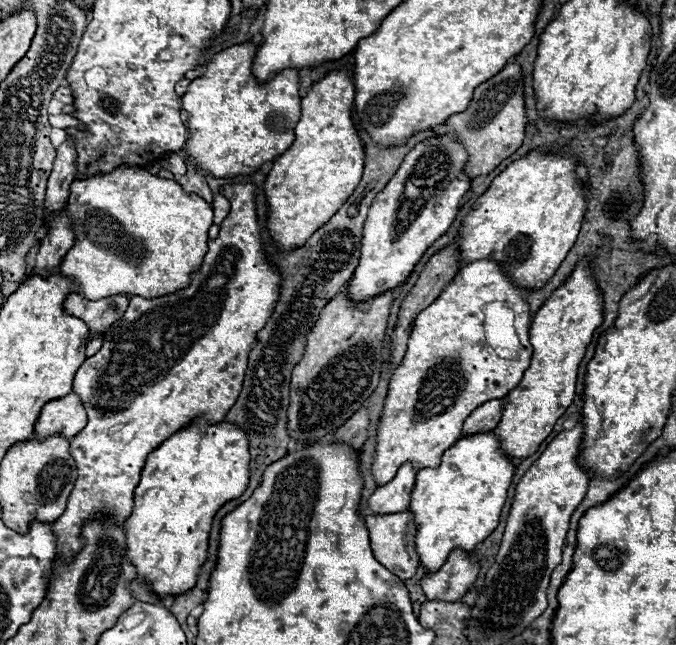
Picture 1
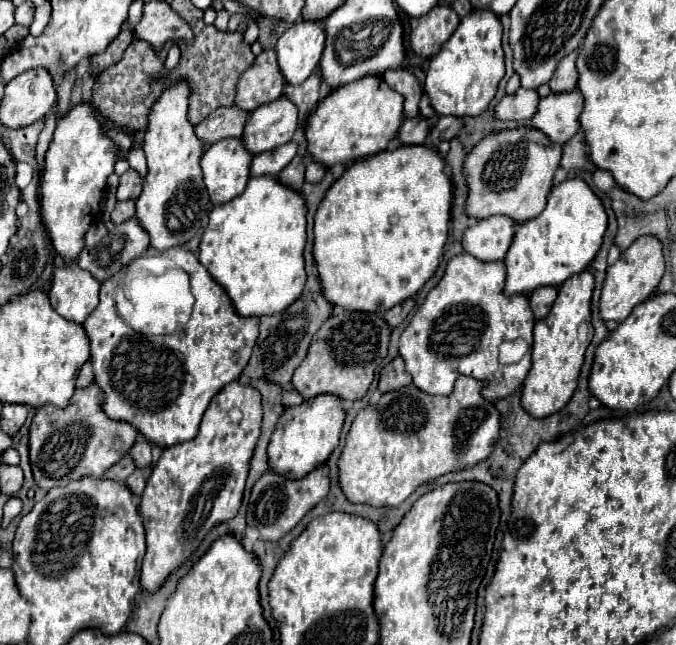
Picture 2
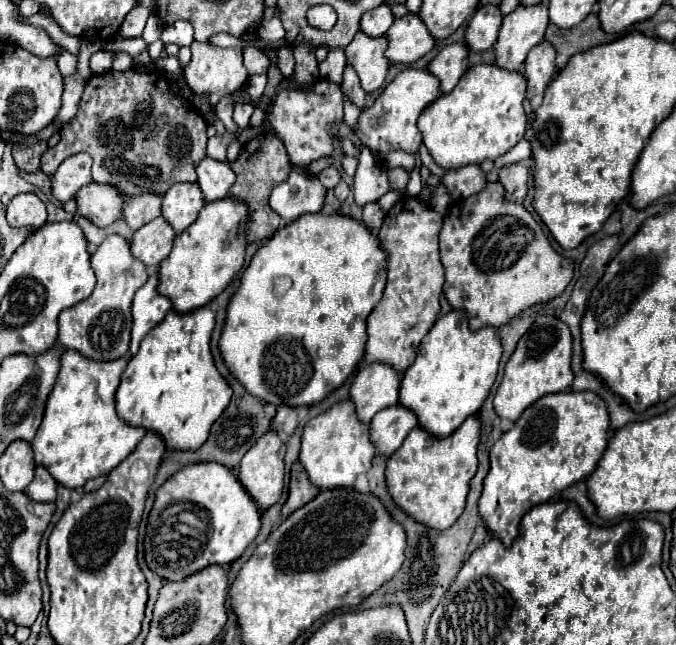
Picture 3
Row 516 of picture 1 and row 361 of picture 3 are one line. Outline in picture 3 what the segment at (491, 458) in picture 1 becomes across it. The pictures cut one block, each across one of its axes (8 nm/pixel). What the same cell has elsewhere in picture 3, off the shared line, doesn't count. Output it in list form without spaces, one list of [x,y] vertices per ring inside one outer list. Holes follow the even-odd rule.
[[[452,310],[440,316],[426,338],[420,342],[414,364],[406,370],[398,404],[412,410],[418,418],[418,426],[436,438],[448,438],[468,416],[474,416],[486,400],[502,356],[496,330],[468,330],[464,326],[464,314]]]

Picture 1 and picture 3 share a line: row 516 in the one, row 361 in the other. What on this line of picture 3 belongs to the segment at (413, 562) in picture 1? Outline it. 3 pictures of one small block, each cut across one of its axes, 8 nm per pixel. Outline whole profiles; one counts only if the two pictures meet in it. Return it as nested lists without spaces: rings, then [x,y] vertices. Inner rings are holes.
[[[402,196],[386,214],[378,240],[388,256],[388,282],[380,304],[368,316],[368,364],[388,364],[398,374],[404,374],[414,362],[422,338],[434,326],[440,312],[440,292],[444,284],[444,266],[438,252],[440,226],[442,216],[414,196]]]

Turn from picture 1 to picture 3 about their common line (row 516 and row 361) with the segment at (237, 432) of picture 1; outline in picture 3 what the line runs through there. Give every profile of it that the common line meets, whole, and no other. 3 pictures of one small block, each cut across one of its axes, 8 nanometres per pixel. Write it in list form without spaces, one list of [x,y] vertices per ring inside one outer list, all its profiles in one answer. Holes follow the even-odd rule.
[[[208,306],[188,314],[178,314],[170,310],[164,322],[160,322],[160,326],[154,326],[144,336],[140,350],[130,358],[122,374],[122,382],[116,390],[118,416],[124,418],[124,422],[130,426],[142,426],[144,430],[156,432],[164,440],[166,450],[198,450],[206,442],[212,424],[220,418],[220,414],[226,410],[232,398],[232,388],[216,370],[210,354],[212,330],[214,330],[214,312]]]

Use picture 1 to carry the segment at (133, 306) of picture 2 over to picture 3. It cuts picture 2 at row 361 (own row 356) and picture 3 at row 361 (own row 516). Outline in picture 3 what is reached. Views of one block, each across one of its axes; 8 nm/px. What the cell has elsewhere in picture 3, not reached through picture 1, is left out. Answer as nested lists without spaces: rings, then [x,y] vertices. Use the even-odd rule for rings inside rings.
[[[74,350],[60,356],[60,372],[48,396],[44,420],[32,440],[34,462],[44,466],[52,478],[66,488],[82,488],[88,480],[110,474],[142,440],[144,428],[122,422],[114,410],[114,392],[128,358],[112,362],[88,360]]]

